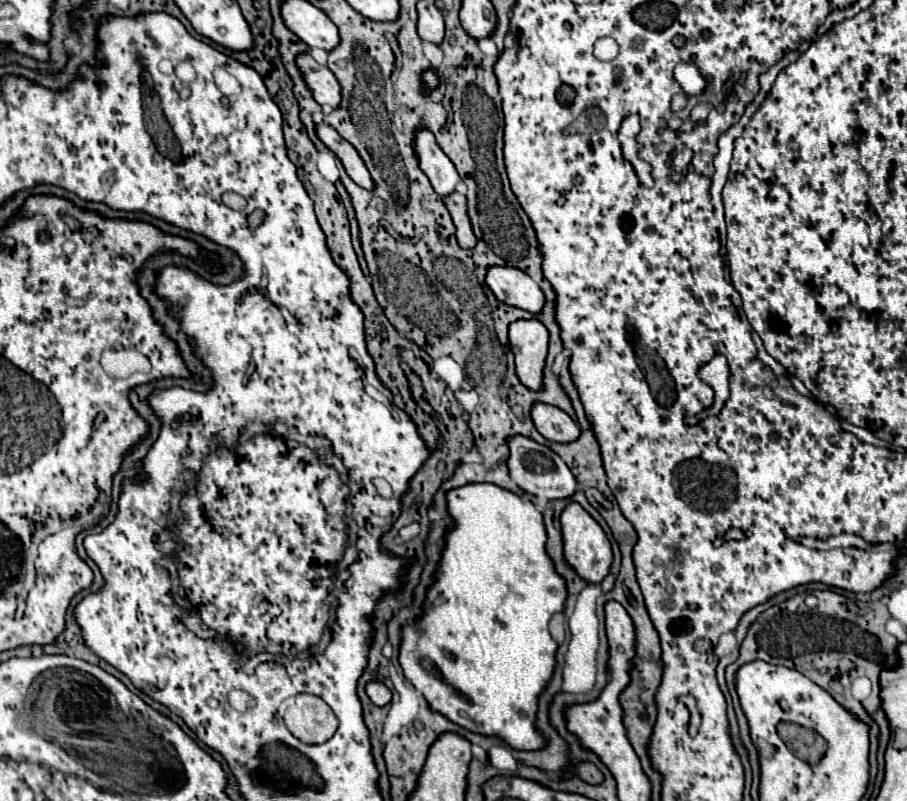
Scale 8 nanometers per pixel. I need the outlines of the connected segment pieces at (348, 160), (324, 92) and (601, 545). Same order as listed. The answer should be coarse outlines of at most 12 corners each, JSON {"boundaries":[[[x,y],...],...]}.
{"boundaries":[[[317,125],[321,141],[359,187],[375,189],[369,169],[333,127]],[[309,53],[297,57],[319,105],[339,109],[341,85]],[[579,505],[561,515],[567,563],[601,583],[613,549]]]}

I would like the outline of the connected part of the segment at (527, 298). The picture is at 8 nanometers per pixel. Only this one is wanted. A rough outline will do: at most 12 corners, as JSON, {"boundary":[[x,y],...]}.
{"boundary":[[489,267],[485,285],[503,303],[539,315],[545,293],[521,269]]}

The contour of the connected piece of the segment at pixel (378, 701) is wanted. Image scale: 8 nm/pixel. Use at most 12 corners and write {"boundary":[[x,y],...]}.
{"boundary":[[379,681],[367,685],[367,695],[377,707],[391,703],[391,691]]}

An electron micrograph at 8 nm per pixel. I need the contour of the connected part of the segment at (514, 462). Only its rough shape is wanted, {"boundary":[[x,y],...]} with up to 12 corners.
{"boundary":[[509,439],[511,479],[541,499],[567,499],[577,479],[549,447]]}

